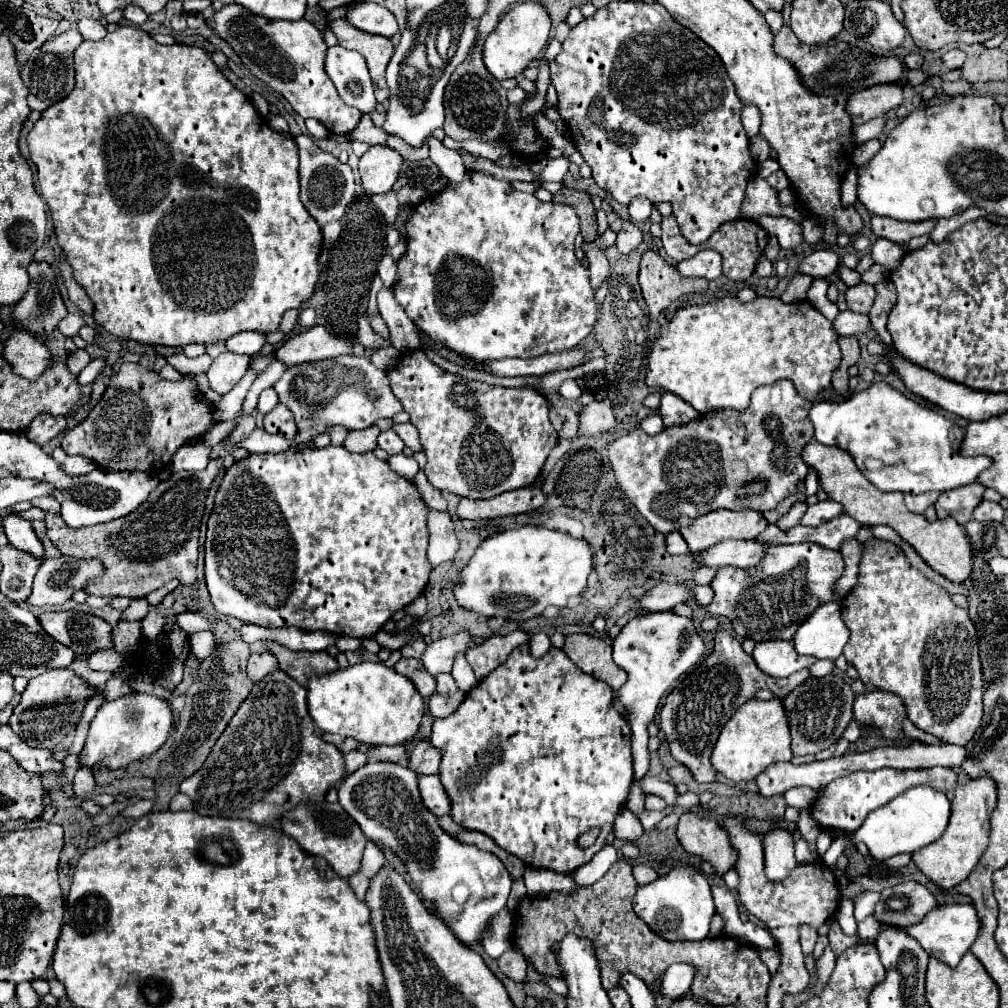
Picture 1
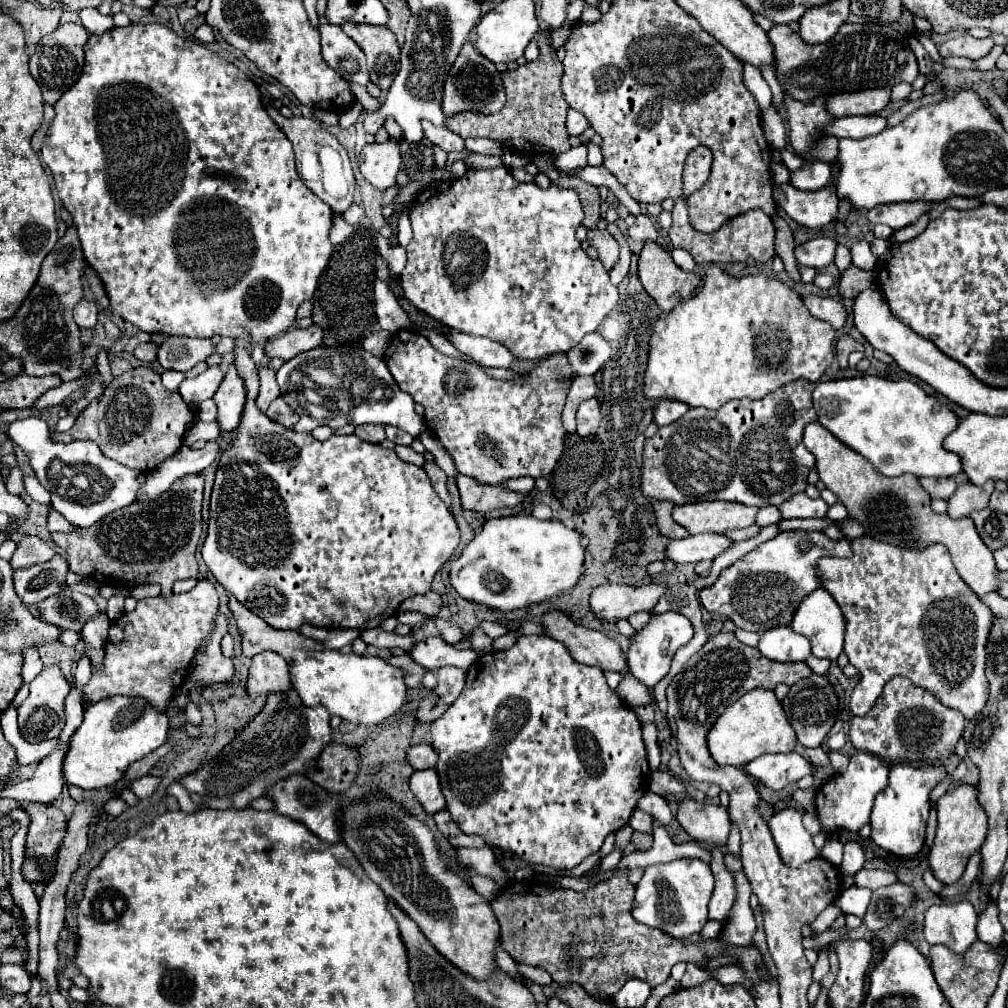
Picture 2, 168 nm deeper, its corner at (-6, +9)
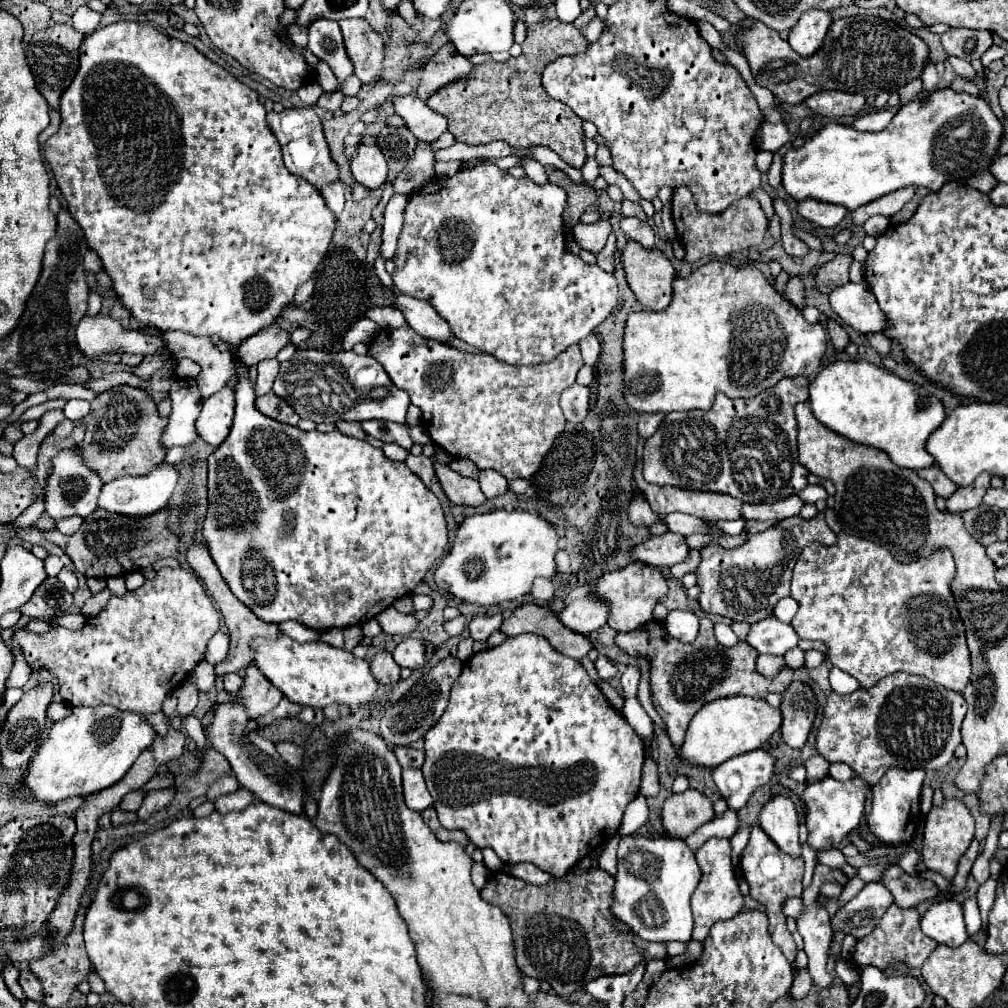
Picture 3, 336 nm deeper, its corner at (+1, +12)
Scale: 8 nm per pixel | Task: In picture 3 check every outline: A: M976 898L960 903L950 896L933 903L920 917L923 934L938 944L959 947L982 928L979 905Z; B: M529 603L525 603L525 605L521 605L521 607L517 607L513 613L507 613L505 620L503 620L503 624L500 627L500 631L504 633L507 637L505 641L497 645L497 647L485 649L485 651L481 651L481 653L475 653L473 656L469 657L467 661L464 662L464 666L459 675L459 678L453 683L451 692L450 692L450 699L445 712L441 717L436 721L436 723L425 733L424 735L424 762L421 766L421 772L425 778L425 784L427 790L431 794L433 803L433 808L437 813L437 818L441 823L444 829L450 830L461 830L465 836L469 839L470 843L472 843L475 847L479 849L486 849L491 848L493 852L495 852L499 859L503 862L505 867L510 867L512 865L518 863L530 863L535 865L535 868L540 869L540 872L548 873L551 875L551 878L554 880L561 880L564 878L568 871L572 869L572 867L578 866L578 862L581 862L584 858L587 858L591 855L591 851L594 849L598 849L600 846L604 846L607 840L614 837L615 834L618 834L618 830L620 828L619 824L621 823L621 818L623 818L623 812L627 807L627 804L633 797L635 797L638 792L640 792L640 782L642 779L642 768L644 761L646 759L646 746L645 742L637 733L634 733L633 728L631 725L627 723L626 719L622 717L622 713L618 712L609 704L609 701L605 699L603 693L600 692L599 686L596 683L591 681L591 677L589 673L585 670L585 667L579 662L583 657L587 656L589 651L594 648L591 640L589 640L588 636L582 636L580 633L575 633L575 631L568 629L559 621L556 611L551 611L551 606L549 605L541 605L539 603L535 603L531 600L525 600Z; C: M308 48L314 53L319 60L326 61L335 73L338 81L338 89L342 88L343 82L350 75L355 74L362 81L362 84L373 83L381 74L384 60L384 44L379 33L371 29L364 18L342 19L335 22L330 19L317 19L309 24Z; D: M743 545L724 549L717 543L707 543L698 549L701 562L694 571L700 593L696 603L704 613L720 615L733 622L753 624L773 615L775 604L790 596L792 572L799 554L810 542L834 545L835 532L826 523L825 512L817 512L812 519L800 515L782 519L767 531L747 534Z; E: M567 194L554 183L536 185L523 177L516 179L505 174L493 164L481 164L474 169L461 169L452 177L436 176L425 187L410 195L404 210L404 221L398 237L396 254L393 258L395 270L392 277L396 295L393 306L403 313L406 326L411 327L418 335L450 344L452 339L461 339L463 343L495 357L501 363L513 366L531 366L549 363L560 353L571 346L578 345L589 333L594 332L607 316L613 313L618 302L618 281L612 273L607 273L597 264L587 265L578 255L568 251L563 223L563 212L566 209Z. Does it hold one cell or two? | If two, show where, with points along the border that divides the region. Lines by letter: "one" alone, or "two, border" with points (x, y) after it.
A: two, border (962, 905), (965, 928), (971, 936)
B: two, border (507, 637), (521, 633), (538, 634), (559, 652), (579, 660)
C: two, border (338, 22), (344, 49), (352, 64), (354, 73)
D: one
E: two, border (397, 292), (422, 298), (446, 322), (450, 332), (455, 337)

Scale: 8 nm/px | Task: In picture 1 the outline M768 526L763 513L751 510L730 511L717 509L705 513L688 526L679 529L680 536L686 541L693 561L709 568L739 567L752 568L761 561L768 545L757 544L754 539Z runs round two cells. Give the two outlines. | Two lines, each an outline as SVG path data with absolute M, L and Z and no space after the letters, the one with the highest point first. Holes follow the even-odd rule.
M717 509L705 513L688 526L679 529L690 554L725 540L753 540L768 526L763 513L751 510Z
M725 540L704 551L693 554L693 561L709 568L739 567L752 568L761 561L768 545L753 540Z

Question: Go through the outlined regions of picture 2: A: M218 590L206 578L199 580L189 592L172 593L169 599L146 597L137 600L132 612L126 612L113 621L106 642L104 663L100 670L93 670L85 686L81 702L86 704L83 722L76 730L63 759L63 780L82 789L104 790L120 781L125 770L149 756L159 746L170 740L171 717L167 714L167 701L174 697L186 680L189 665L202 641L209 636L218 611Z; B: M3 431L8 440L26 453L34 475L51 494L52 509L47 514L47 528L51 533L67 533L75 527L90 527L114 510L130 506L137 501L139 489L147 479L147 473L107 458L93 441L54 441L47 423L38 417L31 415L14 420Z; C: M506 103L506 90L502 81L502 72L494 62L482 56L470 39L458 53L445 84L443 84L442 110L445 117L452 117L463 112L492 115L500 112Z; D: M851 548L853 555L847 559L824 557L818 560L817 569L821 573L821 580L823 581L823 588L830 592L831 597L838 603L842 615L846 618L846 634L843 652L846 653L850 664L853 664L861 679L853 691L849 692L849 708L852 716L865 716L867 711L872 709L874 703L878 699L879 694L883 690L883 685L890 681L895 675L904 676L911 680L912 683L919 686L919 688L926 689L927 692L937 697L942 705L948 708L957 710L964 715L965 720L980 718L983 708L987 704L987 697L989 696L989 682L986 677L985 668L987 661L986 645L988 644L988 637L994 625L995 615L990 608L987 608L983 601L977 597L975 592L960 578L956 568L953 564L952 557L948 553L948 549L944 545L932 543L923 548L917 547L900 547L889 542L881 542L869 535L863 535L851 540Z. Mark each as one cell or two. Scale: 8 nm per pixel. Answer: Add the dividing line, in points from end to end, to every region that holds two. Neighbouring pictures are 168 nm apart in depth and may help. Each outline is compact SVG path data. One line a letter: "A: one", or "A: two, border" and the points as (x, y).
A: two, border (86, 704), (109, 695), (120, 694), (140, 696), (147, 699), (158, 710), (166, 711)
B: two, border (52, 509), (57, 510), (75, 526)
C: one
D: one

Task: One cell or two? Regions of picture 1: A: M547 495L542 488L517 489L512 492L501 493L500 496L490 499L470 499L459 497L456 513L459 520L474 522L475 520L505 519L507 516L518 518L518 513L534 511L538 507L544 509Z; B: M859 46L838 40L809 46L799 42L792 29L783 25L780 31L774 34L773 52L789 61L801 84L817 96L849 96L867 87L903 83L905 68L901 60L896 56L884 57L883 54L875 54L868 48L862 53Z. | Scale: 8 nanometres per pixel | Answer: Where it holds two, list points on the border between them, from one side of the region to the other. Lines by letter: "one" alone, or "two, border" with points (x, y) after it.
A: one
B: one

